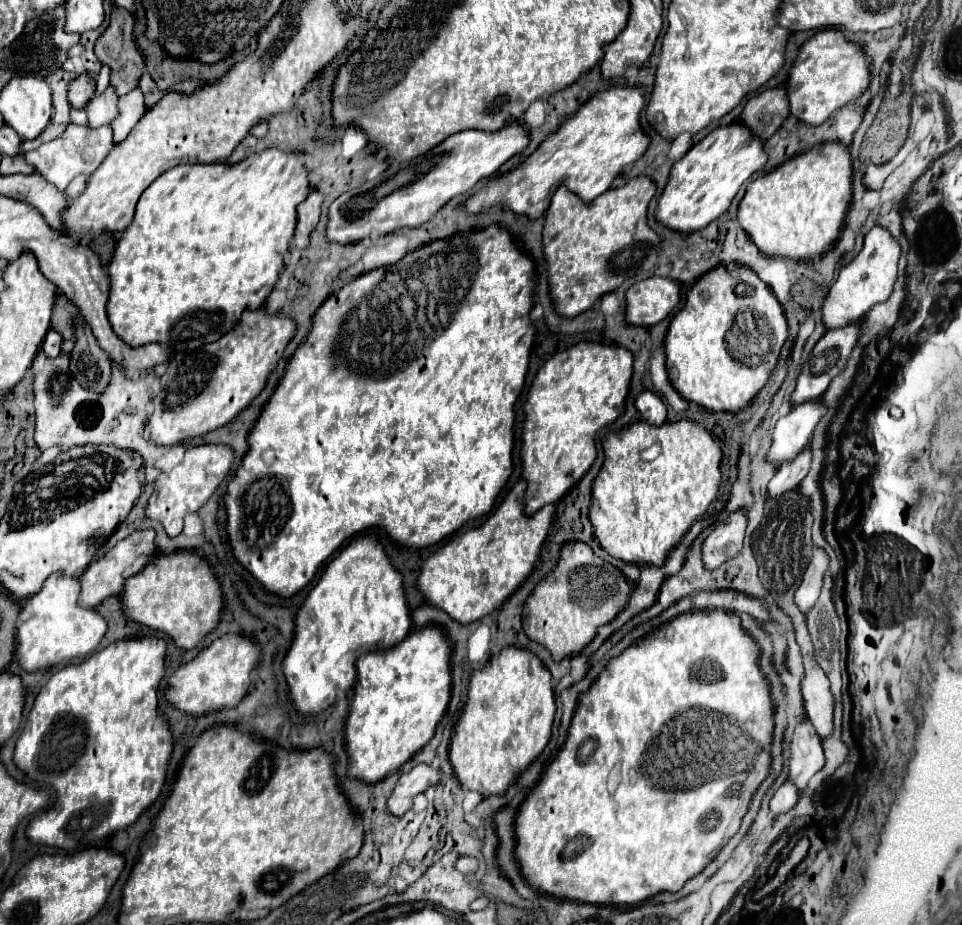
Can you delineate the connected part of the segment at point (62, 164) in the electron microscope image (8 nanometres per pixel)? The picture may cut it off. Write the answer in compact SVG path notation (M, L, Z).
M68 124L66 130L58 138L40 144L32 152L24 152L24 160L30 166L34 166L34 170L38 174L42 174L48 182L52 182L60 192L64 192L68 182L74 176L78 176L78 174L90 176L102 164L102 160L108 156L108 152L112 148L114 148L114 142L112 142L112 128L110 126L86 128L80 124Z

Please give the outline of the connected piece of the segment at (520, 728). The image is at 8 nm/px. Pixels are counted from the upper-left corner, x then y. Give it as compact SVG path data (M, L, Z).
M504 646L468 682L468 698L448 748L460 784L482 796L502 794L548 744L554 712L552 676L542 660L528 648Z

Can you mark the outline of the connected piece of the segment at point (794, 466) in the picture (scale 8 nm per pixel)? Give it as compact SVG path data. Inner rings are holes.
M804 448L792 462L782 464L778 468L778 472L774 474L774 478L768 482L768 498L776 500L780 496L784 496L784 492L796 488L800 484L800 480L808 474L810 470L810 462L812 462L812 452L810 448Z

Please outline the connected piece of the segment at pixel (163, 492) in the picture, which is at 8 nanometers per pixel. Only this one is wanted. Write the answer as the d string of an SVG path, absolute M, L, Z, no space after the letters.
M222 444L190 446L180 464L176 464L170 472L160 474L156 478L152 496L146 506L146 516L150 520L160 522L170 538L178 536L184 526L184 516L200 510L208 502L208 498L214 494L214 490L220 486L220 482L230 472L232 460L234 460L234 452Z

